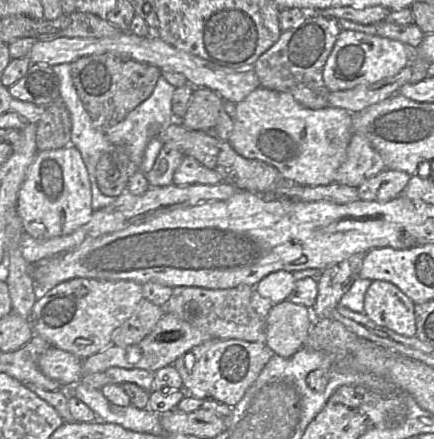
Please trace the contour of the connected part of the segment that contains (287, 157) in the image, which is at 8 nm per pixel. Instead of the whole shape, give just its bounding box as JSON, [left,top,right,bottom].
[228,87,353,186]

